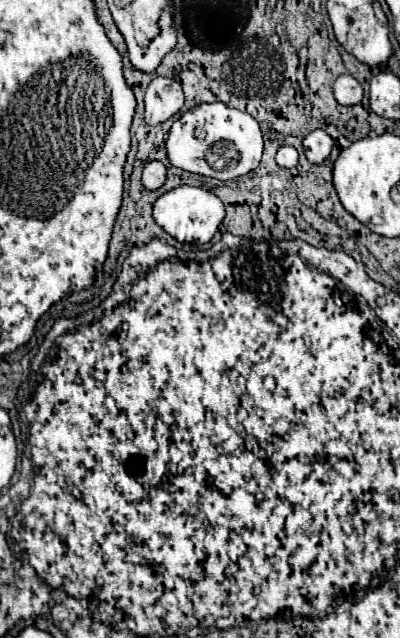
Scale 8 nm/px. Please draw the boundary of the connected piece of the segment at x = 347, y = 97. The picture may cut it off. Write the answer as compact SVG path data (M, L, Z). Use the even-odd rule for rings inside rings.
M340 75L334 83L334 97L340 105L358 105L362 101L362 85L352 75Z

